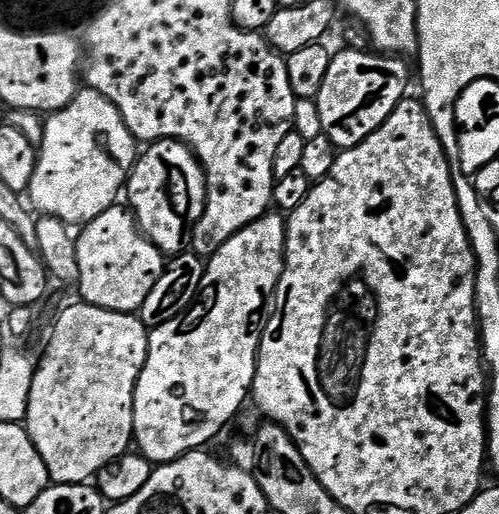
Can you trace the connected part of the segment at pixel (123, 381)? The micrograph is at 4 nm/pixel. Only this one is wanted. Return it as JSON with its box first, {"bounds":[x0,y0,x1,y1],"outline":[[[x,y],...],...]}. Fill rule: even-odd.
{"bounds":[23,302,149,484],"outline":[[[75,302],[69,308],[64,308],[60,312],[60,317],[56,320],[56,325],[52,328],[52,337],[48,340],[48,345],[44,348],[44,357],[40,364],[35,365],[36,373],[34,382],[30,386],[30,398],[28,399],[28,413],[23,423],[28,429],[28,434],[33,440],[38,454],[42,456],[42,461],[46,462],[49,470],[49,478],[52,484],[87,484],[93,478],[100,475],[100,471],[110,462],[114,462],[120,456],[125,455],[134,444],[134,393],[136,393],[136,383],[144,369],[144,363],[148,357],[148,334],[149,327],[140,320],[139,315],[131,312],[115,312],[99,308],[93,304]]]}

